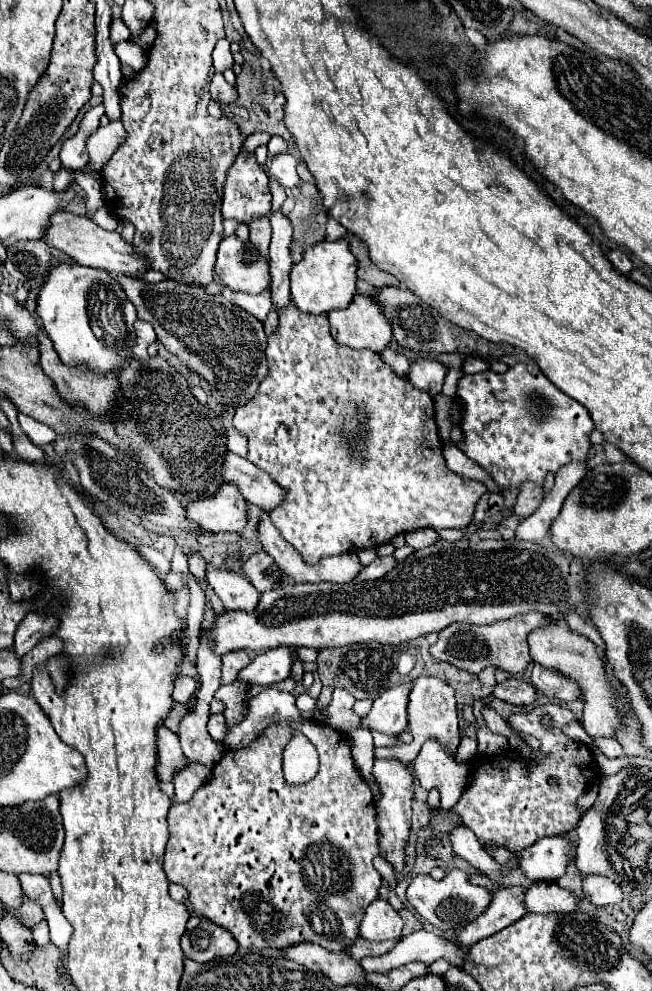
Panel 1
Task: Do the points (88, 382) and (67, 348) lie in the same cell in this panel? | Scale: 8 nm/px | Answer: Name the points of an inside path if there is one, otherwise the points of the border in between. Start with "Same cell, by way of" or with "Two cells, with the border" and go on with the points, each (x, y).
Two cells, with the border (46, 331), (49, 334), (49, 339), (52, 339), (57, 355), (60, 356), (65, 365), (69, 367), (89, 367), (89, 371), (114, 378)

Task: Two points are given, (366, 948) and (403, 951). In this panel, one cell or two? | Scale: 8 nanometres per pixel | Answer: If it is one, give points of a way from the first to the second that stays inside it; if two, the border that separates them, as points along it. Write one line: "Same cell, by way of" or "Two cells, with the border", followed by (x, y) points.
Two cells, with the border (360, 961), (362, 958), (387, 954), (399, 941)

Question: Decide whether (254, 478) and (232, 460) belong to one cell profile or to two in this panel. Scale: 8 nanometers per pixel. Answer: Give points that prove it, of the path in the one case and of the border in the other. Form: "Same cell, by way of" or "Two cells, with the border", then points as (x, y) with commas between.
Same cell, by way of (254, 474)

